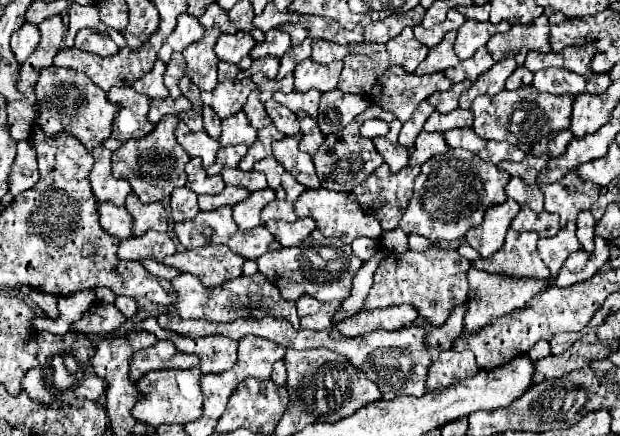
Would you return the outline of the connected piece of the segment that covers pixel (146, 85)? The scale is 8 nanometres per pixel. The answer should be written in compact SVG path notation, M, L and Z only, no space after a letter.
M158 60L158 64L154 66L154 70L148 72L146 76L142 76L140 80L136 80L132 84L132 88L136 92L140 92L140 94L146 94L148 98L166 98L168 96L168 90L166 90L166 86L162 82L164 68L166 68L166 64Z

